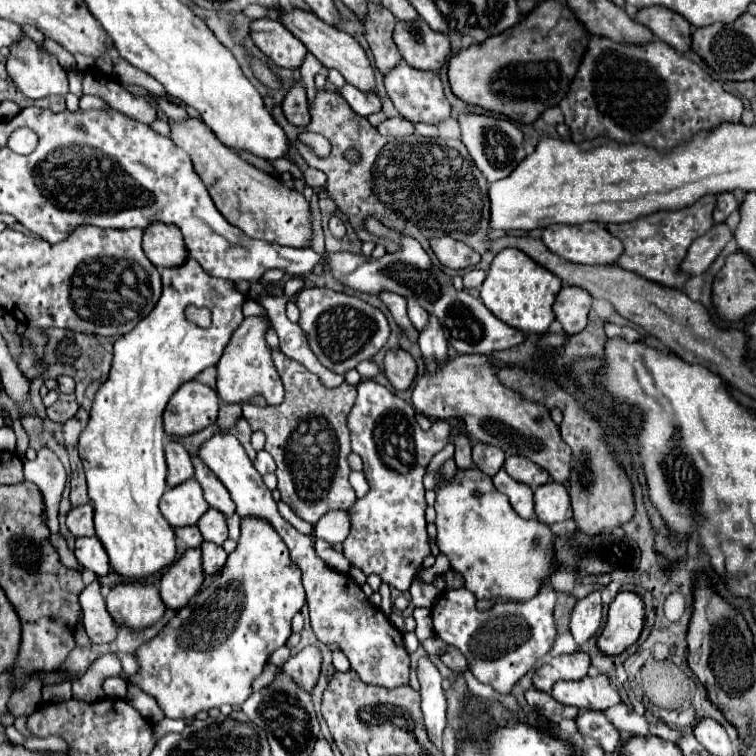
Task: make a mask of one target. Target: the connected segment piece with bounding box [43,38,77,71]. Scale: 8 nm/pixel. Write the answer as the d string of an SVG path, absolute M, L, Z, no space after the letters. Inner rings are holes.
M45 38L43 41L43 46L49 53L51 53L57 58L59 64L66 71L73 70L77 67L74 56L70 54L68 51L64 50L62 46L56 44L56 42L54 42L53 40Z

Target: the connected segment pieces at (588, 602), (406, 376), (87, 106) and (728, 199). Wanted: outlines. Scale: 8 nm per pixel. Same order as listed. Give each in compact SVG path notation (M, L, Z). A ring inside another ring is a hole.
M592 592L584 600L576 602L574 612L570 616L570 632L578 646L582 646L602 624L602 600L600 592Z
M392 348L384 356L384 374L396 390L408 390L416 378L416 362L406 350Z
M82 96L80 98L80 108L82 110L106 110L106 108L110 108L104 100L100 100L100 98L94 98L94 96Z
M720 194L720 196L716 198L716 208L714 208L714 214L712 214L714 222L716 222L716 224L724 222L724 220L736 210L736 206L738 206L738 202L736 202L734 194Z

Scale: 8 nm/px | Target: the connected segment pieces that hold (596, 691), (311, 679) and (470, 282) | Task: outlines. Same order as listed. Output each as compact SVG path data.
M600 674L596 678L582 678L576 682L556 682L552 696L566 706L576 706L580 710L608 710L620 702L620 696L608 676Z
M306 646L300 650L296 656L292 656L280 670L286 670L292 678L298 678L306 690L312 690L320 676L320 664L322 664L322 654L316 646Z
M470 270L470 272L466 272L464 274L464 288L478 288L482 282L484 282L484 278L486 278L486 272L484 270Z

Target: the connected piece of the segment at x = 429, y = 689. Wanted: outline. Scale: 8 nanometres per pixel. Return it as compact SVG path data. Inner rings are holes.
M422 658L418 662L418 680L422 694L422 714L428 738L432 744L442 750L442 730L446 726L446 696L440 686L442 676L438 668L430 662L430 658Z

